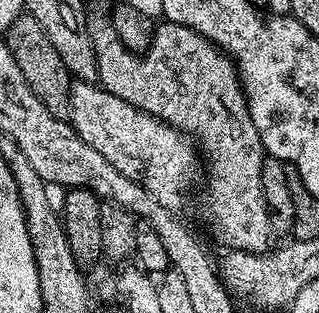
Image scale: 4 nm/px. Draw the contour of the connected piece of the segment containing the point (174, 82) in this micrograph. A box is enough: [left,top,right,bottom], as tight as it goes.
[88,16,276,253]

